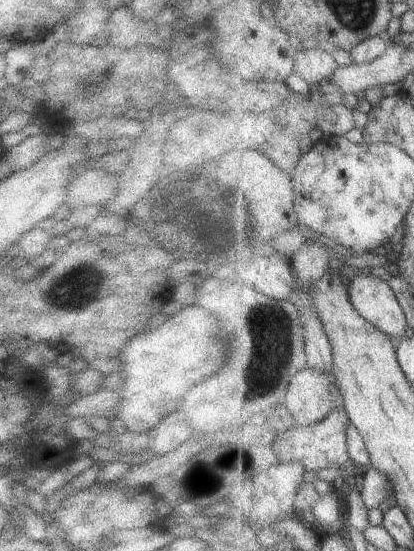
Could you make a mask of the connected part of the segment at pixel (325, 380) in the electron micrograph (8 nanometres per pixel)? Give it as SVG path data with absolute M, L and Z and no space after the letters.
M305 368L292 379L283 405L295 417L294 425L307 427L323 421L333 411L333 387L338 384L335 375L319 369Z

